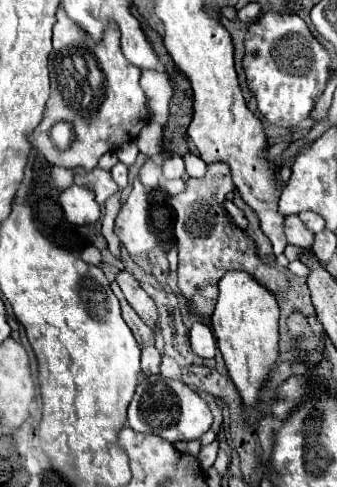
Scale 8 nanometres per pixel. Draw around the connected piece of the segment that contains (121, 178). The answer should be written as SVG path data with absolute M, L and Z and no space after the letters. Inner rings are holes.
M117 163L117 165L111 169L111 175L113 175L115 183L117 183L121 189L125 189L125 187L127 187L127 165Z

